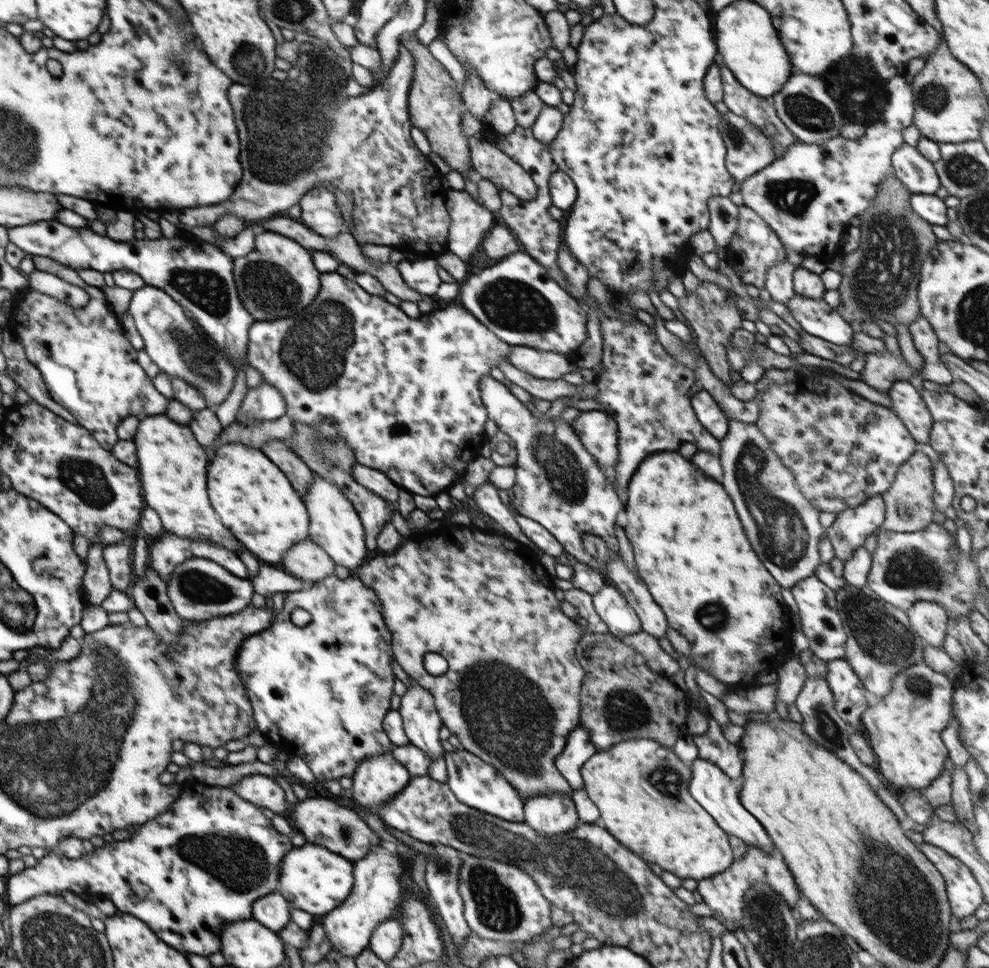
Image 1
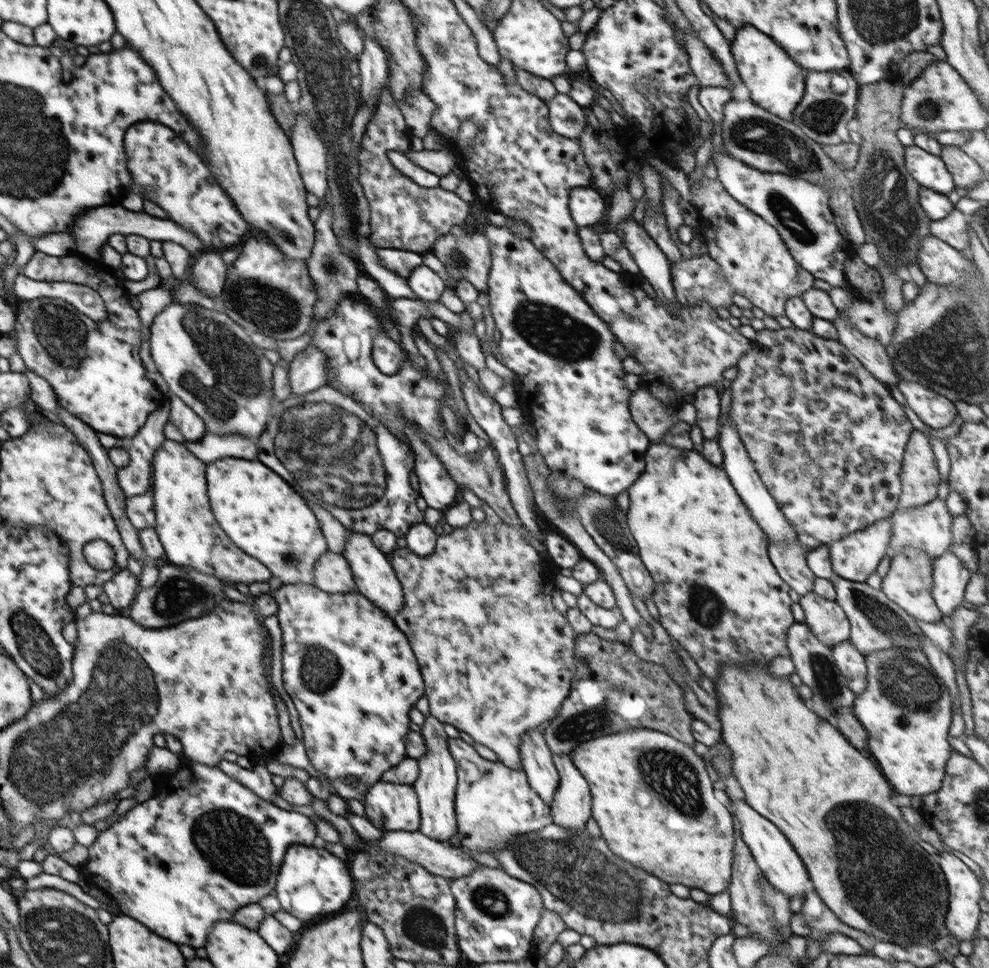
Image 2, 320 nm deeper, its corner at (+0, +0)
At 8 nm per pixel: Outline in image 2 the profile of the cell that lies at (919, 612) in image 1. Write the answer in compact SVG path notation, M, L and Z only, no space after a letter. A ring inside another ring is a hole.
M946 553L940 555L937 559L933 560L932 568L934 569L934 582L933 582L933 599L938 605L944 616L952 616L954 609L960 605L965 598L967 584L972 577L968 567L958 558L954 553Z

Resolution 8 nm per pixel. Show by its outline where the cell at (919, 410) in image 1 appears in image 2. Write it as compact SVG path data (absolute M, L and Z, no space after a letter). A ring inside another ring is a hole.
M900 381L898 388L904 395L907 406L930 428L946 428L956 418L955 404L930 388L910 381Z

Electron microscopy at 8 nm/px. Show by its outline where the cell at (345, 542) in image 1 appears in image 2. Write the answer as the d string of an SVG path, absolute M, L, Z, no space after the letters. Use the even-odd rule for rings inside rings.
M349 530L343 554L352 569L357 586L356 591L363 594L370 602L373 602L392 618L401 612L405 603L401 582L398 580L388 557L374 546L371 535Z

